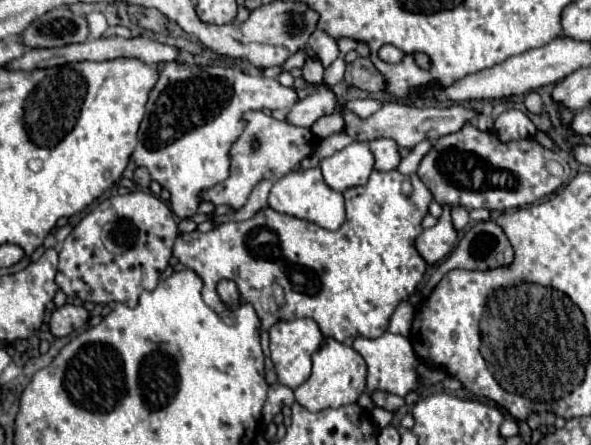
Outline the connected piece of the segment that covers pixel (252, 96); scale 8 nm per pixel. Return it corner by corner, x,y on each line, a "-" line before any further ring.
166,62
160,68
160,78
150,92
146,114
138,130
138,146
132,152
132,160
136,166
144,166
150,172
152,180
156,180
162,188
170,192
170,206
178,218
192,218
202,202
200,192
216,186
230,176
230,148
246,128
246,120
242,118
242,114
250,110
288,110
296,104
296,100
298,98
294,88
286,88
274,78
250,76
236,68
200,68
196,64

